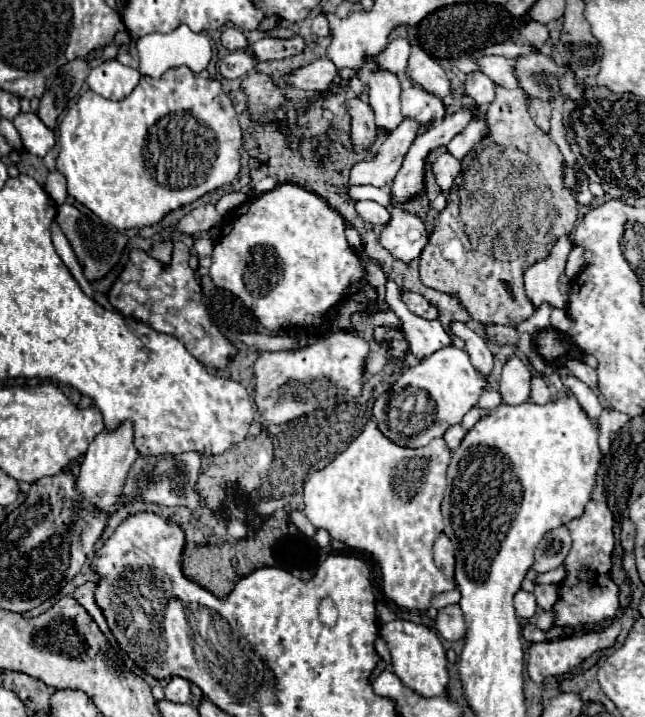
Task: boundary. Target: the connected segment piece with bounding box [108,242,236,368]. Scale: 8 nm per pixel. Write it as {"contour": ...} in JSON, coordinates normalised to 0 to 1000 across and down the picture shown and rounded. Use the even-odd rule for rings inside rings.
{"contour":[[[270,338],[267,368],[260,374],[251,374],[226,351],[205,349],[198,371],[192,374],[192,379],[186,382],[186,388],[180,391],[180,396],[167,407],[167,418],[186,438],[192,438],[198,444],[211,444],[211,446],[229,452],[233,457],[239,457],[242,463],[273,469],[288,483],[288,488],[301,499],[307,499],[316,510],[347,513],[353,497],[366,494],[366,488],[341,466],[341,460],[332,455],[332,449],[326,446],[326,441],[322,441],[322,435],[319,435],[319,430],[316,430],[313,418],[310,418],[313,416],[313,402],[304,393],[298,374],[291,371],[291,360],[295,360],[295,349],[282,338]],[[211,396],[217,396],[220,402],[242,399],[242,404],[248,410],[242,413],[239,421],[220,421],[217,424],[217,421],[211,421],[208,413],[202,413],[202,407],[205,407],[205,402],[211,402]]]}

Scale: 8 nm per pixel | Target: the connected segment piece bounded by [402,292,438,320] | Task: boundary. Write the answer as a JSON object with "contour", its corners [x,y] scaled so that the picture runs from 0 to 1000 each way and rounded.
{"contour":[[[626,407],[626,410],[623,410],[623,418],[626,418],[626,424],[629,424],[642,438],[648,438],[648,441],[654,441],[654,444],[673,446],[673,444],[679,441],[676,430],[673,430],[673,427],[670,427],[657,413],[651,413],[651,410]]]}

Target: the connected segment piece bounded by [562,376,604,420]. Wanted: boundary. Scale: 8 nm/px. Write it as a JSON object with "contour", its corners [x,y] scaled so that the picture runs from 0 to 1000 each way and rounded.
{"contour":[[[881,524],[881,527],[871,527],[871,533],[887,544],[887,550],[896,555],[896,561],[899,561],[899,566],[902,566],[902,572],[909,575],[909,580],[915,583],[915,586],[927,586],[930,583],[930,577],[933,577],[933,563],[930,563],[930,558],[927,558],[927,552],[905,536],[905,533],[899,533],[896,527],[890,527],[890,524]]]}

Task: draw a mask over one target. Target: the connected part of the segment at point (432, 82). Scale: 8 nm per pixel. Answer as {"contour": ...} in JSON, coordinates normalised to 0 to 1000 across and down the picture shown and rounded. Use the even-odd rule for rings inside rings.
{"contour":[[[645,59],[639,61],[639,75],[633,84],[633,103],[657,126],[682,137],[691,151],[698,151],[707,142],[701,120],[698,120],[698,109],[691,106],[685,92],[679,92]]]}

